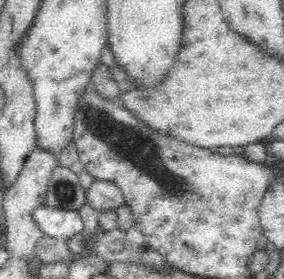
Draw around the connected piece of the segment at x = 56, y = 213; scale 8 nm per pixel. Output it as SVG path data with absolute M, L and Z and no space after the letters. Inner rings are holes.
M49 206L38 207L33 220L48 237L72 239L84 229L84 221L78 210L66 210Z

